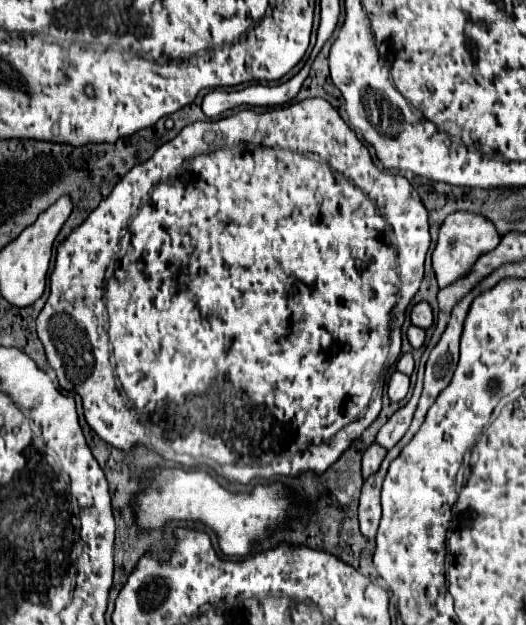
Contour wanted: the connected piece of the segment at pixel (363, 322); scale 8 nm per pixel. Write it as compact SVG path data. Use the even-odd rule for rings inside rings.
M311 98L291 104L289 108L277 108L259 114L253 110L241 110L229 118L185 126L177 138L165 142L147 162L137 164L113 188L109 198L105 198L91 212L91 216L69 234L69 238L57 248L55 270L51 274L51 292L45 308L37 316L36 331L45 346L51 368L57 372L61 388L81 396L87 424L101 436L101 440L109 442L111 446L129 450L133 444L145 444L165 460L173 460L185 466L197 466L197 458L209 458L213 464L225 464L211 466L217 474L223 474L225 478L241 484L251 482L255 476L297 476L303 470L321 474L349 448L355 438L361 436L361 432L381 412L383 370L385 364L389 368L389 364L396 362L401 355L401 326L405 320L405 308L421 284L423 262L429 244L431 236L427 210L423 208L419 194L403 176L383 172L371 162L367 148L359 142L355 132L343 122L339 112L329 102L323 98ZM263 142L287 142L287 148L281 148L279 144L269 146ZM109 262L115 262L115 272L107 280L105 270ZM109 342L115 352L115 368L111 366ZM219 434L241 434L241 450L237 442L231 442L231 438L227 440L225 448ZM217 448L227 450L225 458L215 458Z

